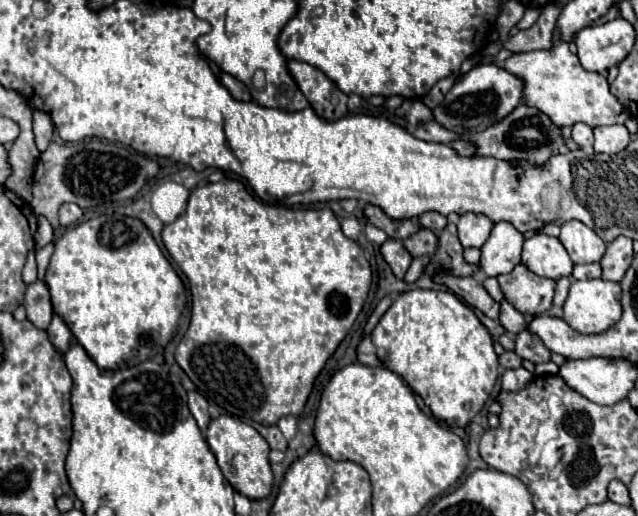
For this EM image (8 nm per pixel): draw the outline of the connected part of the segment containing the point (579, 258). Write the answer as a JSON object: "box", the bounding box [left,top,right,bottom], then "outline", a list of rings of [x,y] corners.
{"box":[560,220,604,264],"outline":[[[570,220],[562,224],[560,242],[570,254],[574,264],[592,264],[604,256],[604,240],[580,220]]]}

